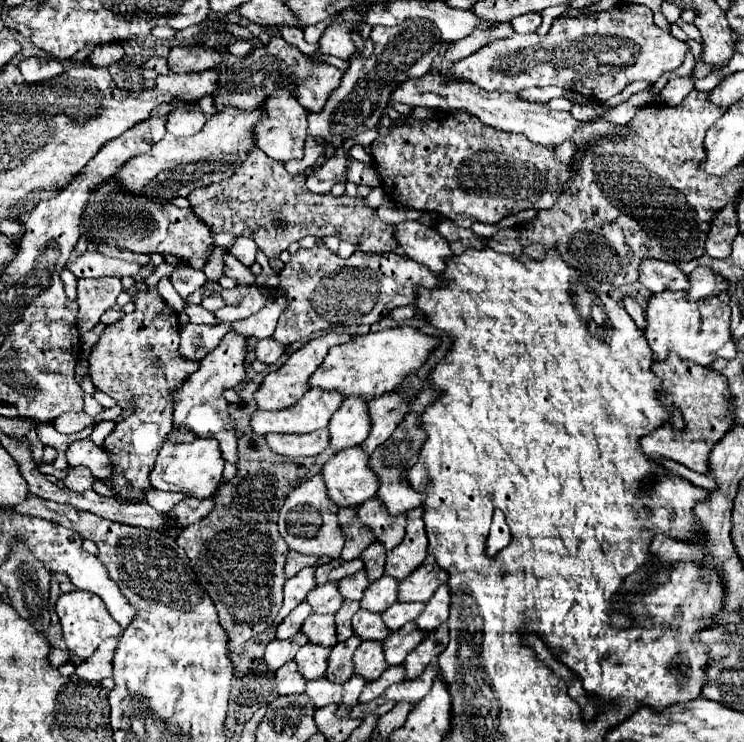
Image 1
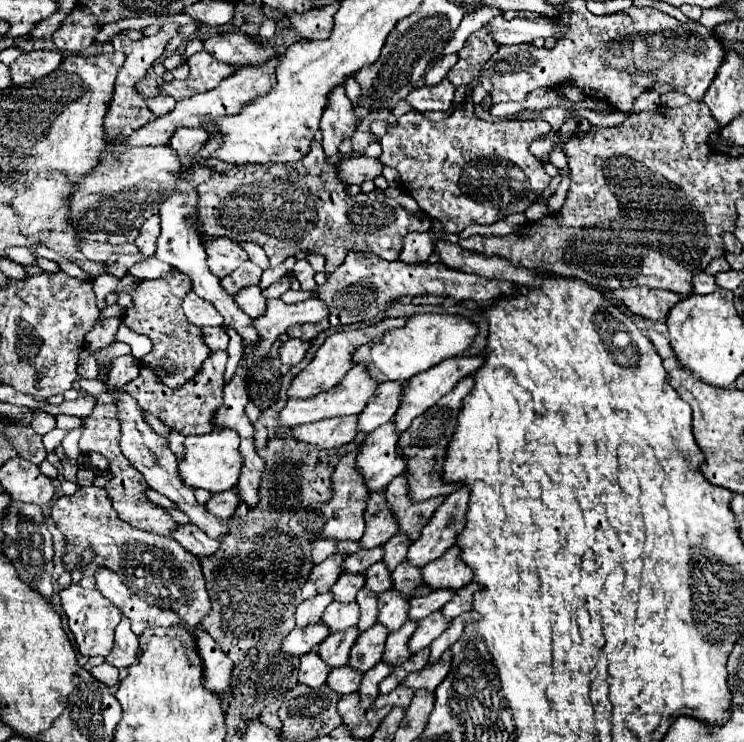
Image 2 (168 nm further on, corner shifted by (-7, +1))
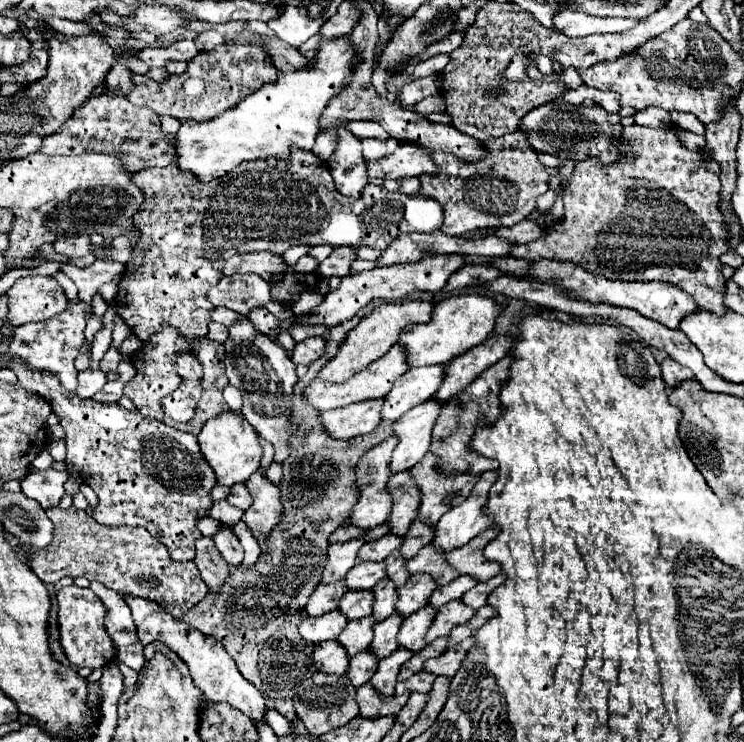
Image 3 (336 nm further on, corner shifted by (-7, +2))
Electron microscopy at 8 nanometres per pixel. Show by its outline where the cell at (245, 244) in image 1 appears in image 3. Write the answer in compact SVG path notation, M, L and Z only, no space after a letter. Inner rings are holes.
M231 275L223 277L209 289L209 301L217 307L227 307L235 313L249 315L257 307L269 303L269 285L259 275Z

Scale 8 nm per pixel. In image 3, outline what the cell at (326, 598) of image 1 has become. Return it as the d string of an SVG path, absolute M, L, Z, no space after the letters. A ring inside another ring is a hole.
M363 561L357 563L345 577L345 583L349 589L373 589L377 581L387 577L387 569L383 569L383 563Z

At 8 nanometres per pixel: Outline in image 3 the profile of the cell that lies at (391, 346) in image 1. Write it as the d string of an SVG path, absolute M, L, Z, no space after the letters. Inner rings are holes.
M469 293L469 295L453 295L449 299L443 299L435 305L433 319L423 325L409 325L401 331L401 343L405 345L409 365L439 365L449 363L451 359L463 355L471 347L485 341L495 327L497 315L503 311L499 303L495 303L491 297Z

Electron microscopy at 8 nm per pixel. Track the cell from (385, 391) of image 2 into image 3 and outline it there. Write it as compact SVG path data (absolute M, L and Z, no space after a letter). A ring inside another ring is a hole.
M445 365L411 367L405 375L401 375L395 381L391 393L385 395L383 419L395 421L415 405L429 401L441 387L443 377L445 377Z

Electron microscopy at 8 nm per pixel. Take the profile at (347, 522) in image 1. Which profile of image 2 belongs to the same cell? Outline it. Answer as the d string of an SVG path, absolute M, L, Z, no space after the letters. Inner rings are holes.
M373 492L369 500L375 500L375 510L365 510L365 532L359 540L361 548L383 546L397 532L397 522L383 500L383 492Z

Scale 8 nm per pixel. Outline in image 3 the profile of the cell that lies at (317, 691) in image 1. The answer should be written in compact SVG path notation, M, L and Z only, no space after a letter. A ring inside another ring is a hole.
M369 649L363 653L357 653L355 657L351 657L351 667L347 671L347 677L351 679L351 683L355 687L359 687L375 675L377 663L379 663L379 659L375 659L375 655Z

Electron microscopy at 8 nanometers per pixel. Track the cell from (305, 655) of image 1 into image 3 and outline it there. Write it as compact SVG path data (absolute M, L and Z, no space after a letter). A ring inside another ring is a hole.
M371 615L357 621L349 621L349 625L339 635L339 641L349 651L349 657L353 657L359 651L369 649L373 641L373 625L375 625L375 619Z

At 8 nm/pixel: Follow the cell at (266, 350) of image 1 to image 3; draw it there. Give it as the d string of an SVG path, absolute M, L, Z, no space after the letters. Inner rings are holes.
M311 337L311 339L305 339L305 341L301 341L301 343L295 345L295 349L291 353L291 361L293 363L311 365L323 353L325 353L325 341L321 337Z

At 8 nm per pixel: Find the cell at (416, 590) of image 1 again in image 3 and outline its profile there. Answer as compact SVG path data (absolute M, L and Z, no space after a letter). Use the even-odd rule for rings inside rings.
M493 525L487 531L483 531L481 535L477 535L475 539L471 539L467 545L453 549L451 553L445 553L447 561L451 567L455 567L459 573L469 573L475 575L479 581L487 581L491 577L495 577L501 569L499 565L495 565L495 561L487 561L483 557L483 549L489 541L493 541L499 533L499 527Z

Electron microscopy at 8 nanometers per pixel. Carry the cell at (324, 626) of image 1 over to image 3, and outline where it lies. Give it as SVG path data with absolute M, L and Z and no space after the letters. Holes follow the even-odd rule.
M351 589L343 595L339 609L345 613L347 619L361 619L371 615L371 605L373 605L373 591L371 589Z

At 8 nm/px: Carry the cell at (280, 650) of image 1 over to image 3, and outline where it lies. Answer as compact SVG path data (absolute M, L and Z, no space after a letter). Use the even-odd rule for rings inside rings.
M335 609L321 617L307 617L299 625L299 633L303 635L303 639L307 639L311 643L321 643L321 641L339 637L339 633L345 629L345 625L347 625L347 617L343 617L343 613L339 613L339 609Z

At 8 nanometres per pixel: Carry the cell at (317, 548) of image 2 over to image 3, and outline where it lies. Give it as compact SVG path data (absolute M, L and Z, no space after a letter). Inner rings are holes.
M343 525L343 527L339 527L333 535L331 535L331 543L345 543L345 541L351 541L351 539L355 539L355 537L361 537L361 535L367 535L367 531L363 531L363 529L359 529L359 527L355 527L355 525Z

